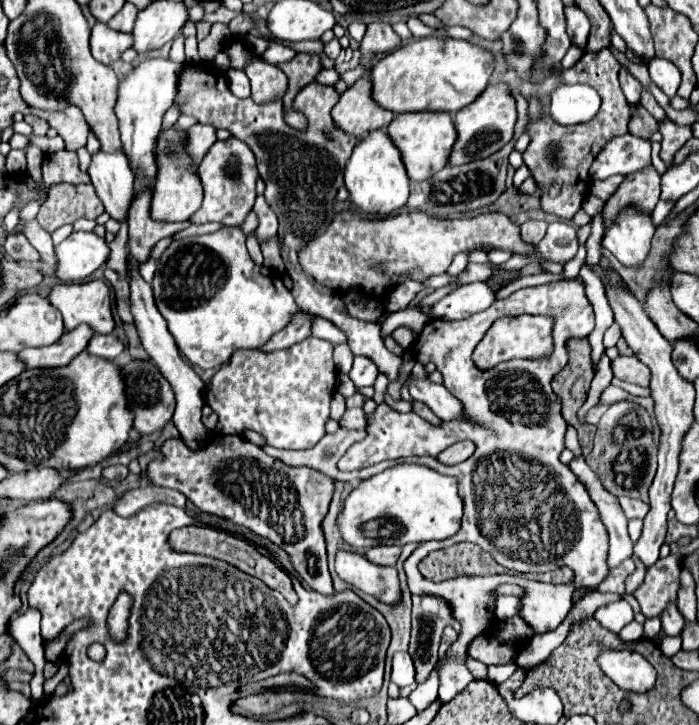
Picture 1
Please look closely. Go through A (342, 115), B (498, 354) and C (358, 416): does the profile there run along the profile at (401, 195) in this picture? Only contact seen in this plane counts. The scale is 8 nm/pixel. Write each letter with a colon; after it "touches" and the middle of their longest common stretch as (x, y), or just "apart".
A: touches (369, 133)
B: apart
C: apart

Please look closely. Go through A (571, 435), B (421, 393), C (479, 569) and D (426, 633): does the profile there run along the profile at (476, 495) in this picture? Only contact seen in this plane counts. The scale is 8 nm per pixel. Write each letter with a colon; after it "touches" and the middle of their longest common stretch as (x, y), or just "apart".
A: touches (564, 435)
B: touches (461, 403)
C: touches (463, 574)
D: touches (442, 598)

